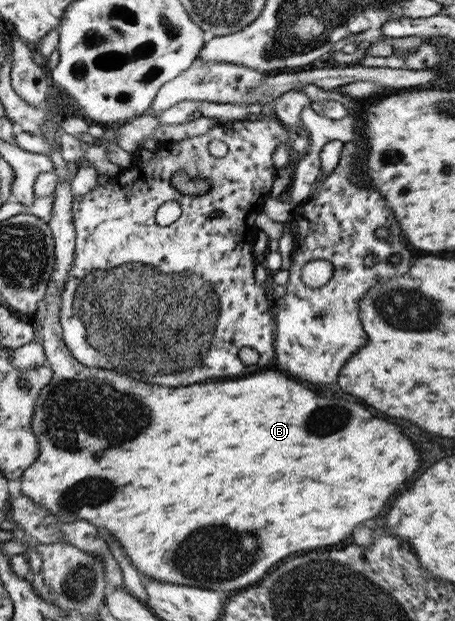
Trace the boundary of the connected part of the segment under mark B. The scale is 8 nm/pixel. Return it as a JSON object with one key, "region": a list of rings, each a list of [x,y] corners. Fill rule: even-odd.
{"region":[[[51,96],[49,100],[49,106],[46,105],[46,111],[48,111],[48,115],[50,118],[46,120],[46,122],[42,122],[42,134],[40,136],[44,137],[46,141],[50,141],[52,143],[52,150],[48,156],[50,157],[50,161],[54,163],[54,168],[52,168],[52,172],[57,174],[61,180],[57,183],[55,191],[52,193],[54,198],[52,213],[48,222],[46,222],[49,230],[51,232],[51,238],[53,239],[53,254],[55,255],[54,267],[50,274],[50,280],[48,280],[48,284],[46,284],[46,294],[44,294],[43,300],[41,301],[41,306],[39,307],[39,313],[36,315],[34,320],[36,323],[40,324],[39,332],[37,333],[36,340],[40,343],[42,347],[45,359],[46,366],[51,370],[52,376],[50,377],[50,381],[40,389],[38,392],[38,397],[34,399],[34,407],[32,407],[32,417],[30,417],[30,430],[32,430],[32,434],[34,434],[34,438],[36,438],[36,444],[38,444],[38,453],[34,462],[30,464],[30,466],[26,467],[22,474],[19,476],[20,479],[20,488],[21,494],[24,496],[28,496],[32,502],[36,502],[38,506],[42,506],[42,508],[46,508],[58,522],[74,522],[74,520],[86,520],[86,522],[90,522],[90,524],[94,524],[98,530],[102,530],[102,532],[106,532],[106,534],[112,534],[112,538],[120,544],[120,548],[124,550],[124,554],[128,556],[128,560],[130,560],[132,566],[134,566],[135,570],[138,574],[144,574],[146,578],[152,578],[152,580],[158,580],[158,582],[170,582],[170,584],[182,584],[182,586],[192,586],[196,589],[202,590],[211,590],[216,592],[237,592],[238,590],[242,590],[242,588],[246,589],[246,586],[250,586],[250,582],[256,582],[256,580],[260,580],[266,572],[270,572],[278,562],[282,562],[284,558],[288,558],[288,556],[292,556],[292,554],[300,554],[300,552],[306,552],[306,550],[314,550],[314,548],[324,548],[324,546],[330,546],[330,544],[336,544],[336,542],[340,542],[340,540],[344,540],[348,534],[350,534],[350,530],[356,526],[356,524],[360,524],[360,522],[364,522],[364,520],[368,520],[368,518],[374,518],[382,508],[384,508],[384,504],[386,504],[386,500],[388,500],[388,492],[390,492],[390,496],[402,486],[402,470],[404,470],[404,480],[418,468],[418,454],[416,454],[416,450],[412,448],[412,444],[410,444],[410,440],[406,440],[402,434],[400,434],[400,428],[396,426],[396,424],[392,424],[392,422],[386,422],[384,418],[382,418],[382,424],[378,424],[378,418],[376,416],[372,416],[370,412],[366,412],[356,400],[352,400],[350,398],[350,402],[346,402],[346,400],[332,400],[332,398],[322,398],[322,396],[318,396],[316,392],[312,392],[306,384],[304,384],[304,388],[302,388],[302,384],[300,382],[294,382],[294,380],[290,380],[290,378],[286,378],[284,374],[278,374],[278,372],[262,372],[262,374],[252,374],[252,376],[246,376],[246,378],[240,378],[240,380],[230,380],[230,382],[212,382],[212,384],[194,384],[194,386],[182,386],[182,388],[174,388],[174,390],[170,390],[170,388],[166,388],[166,386],[156,386],[156,384],[145,383],[142,381],[136,382],[133,378],[128,378],[128,376],[122,376],[122,374],[118,374],[118,372],[112,372],[112,370],[104,370],[96,367],[88,367],[80,364],[69,352],[68,348],[66,348],[64,342],[62,342],[62,329],[60,329],[59,321],[58,321],[58,312],[60,308],[60,294],[62,294],[62,289],[64,289],[64,282],[68,278],[68,271],[72,268],[73,264],[73,251],[74,251],[74,240],[75,240],[75,230],[74,226],[71,224],[71,195],[69,194],[69,182],[71,179],[67,178],[66,175],[66,160],[60,156],[60,133],[56,132],[56,128],[52,128],[52,123],[56,123],[56,121],[60,121],[60,117],[58,115],[58,108],[55,106],[55,96]],[[68,486],[98,486],[100,490],[92,490],[92,488],[88,488],[88,490],[68,490]]]}

